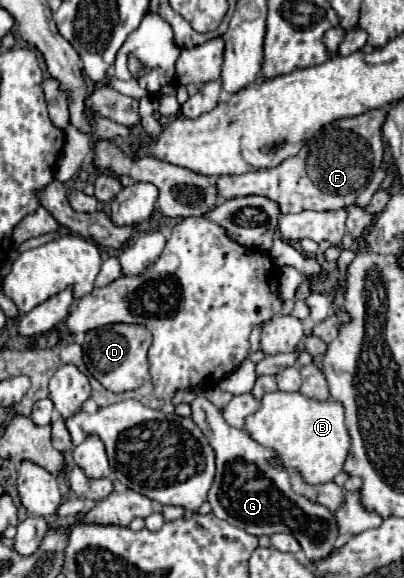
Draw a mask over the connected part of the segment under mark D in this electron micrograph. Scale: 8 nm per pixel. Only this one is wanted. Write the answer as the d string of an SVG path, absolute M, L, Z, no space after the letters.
M107 325L89 331L83 341L87 371L109 391L123 393L139 389L149 379L147 349L151 345L151 333L141 325Z

